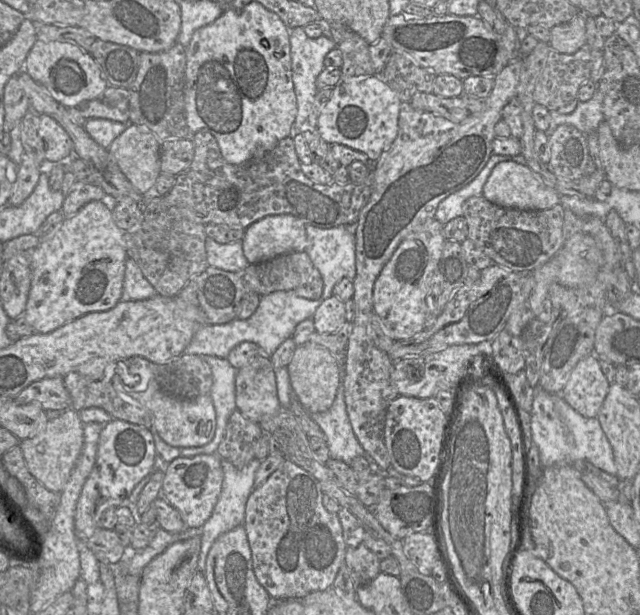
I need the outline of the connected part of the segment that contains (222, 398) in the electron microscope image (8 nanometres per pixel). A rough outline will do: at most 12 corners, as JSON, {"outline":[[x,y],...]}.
{"outline":[[201,356],[213,376],[214,438],[180,450],[182,457],[216,454],[237,409],[237,370],[226,358]]}

